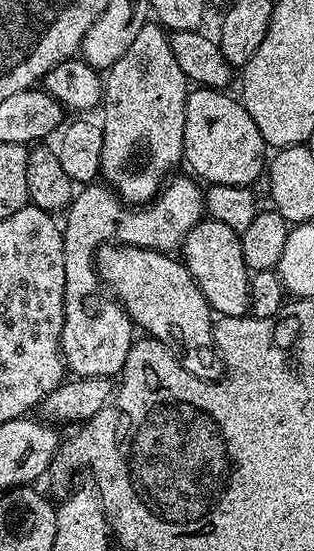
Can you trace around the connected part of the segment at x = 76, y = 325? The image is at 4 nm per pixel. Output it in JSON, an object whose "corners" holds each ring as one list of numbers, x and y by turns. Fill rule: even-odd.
{"corners":[[187,174,179,175,169,178,155,200,143,205,125,203,111,187,100,181,81,186,68,204,65,219,62,219,66,285,60,351,73,376,119,376,126,365,126,353,130,353,134,342,132,318,109,294,96,270,97,249,106,243,127,243,130,247,151,247,172,253,175,247,177,250,183,244,190,229,205,218,201,184]]}

